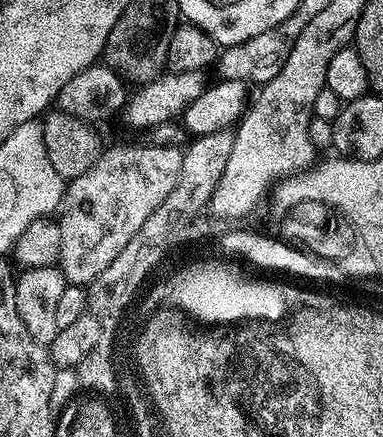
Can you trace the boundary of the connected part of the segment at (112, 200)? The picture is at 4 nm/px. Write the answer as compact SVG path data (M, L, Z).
M109 147L100 152L93 167L87 169L82 176L68 180L65 197L59 208L59 222L61 224L61 258L59 266L66 280L73 285L88 285L93 282L119 253L123 253L127 241L139 233L143 221L167 201L167 193L175 189L183 169L183 151L178 147Z

